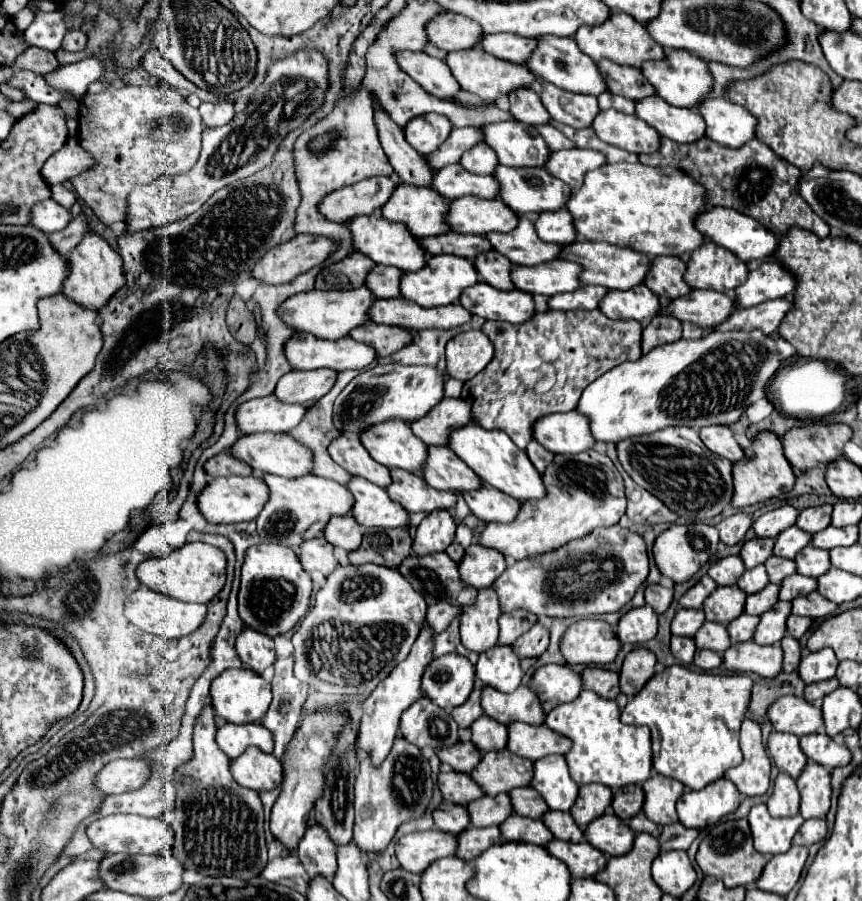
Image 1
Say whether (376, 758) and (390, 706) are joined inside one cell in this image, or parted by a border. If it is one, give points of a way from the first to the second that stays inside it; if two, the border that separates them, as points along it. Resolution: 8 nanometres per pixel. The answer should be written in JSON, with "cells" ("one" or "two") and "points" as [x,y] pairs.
{"cells":"one","points":[[376,732]]}

